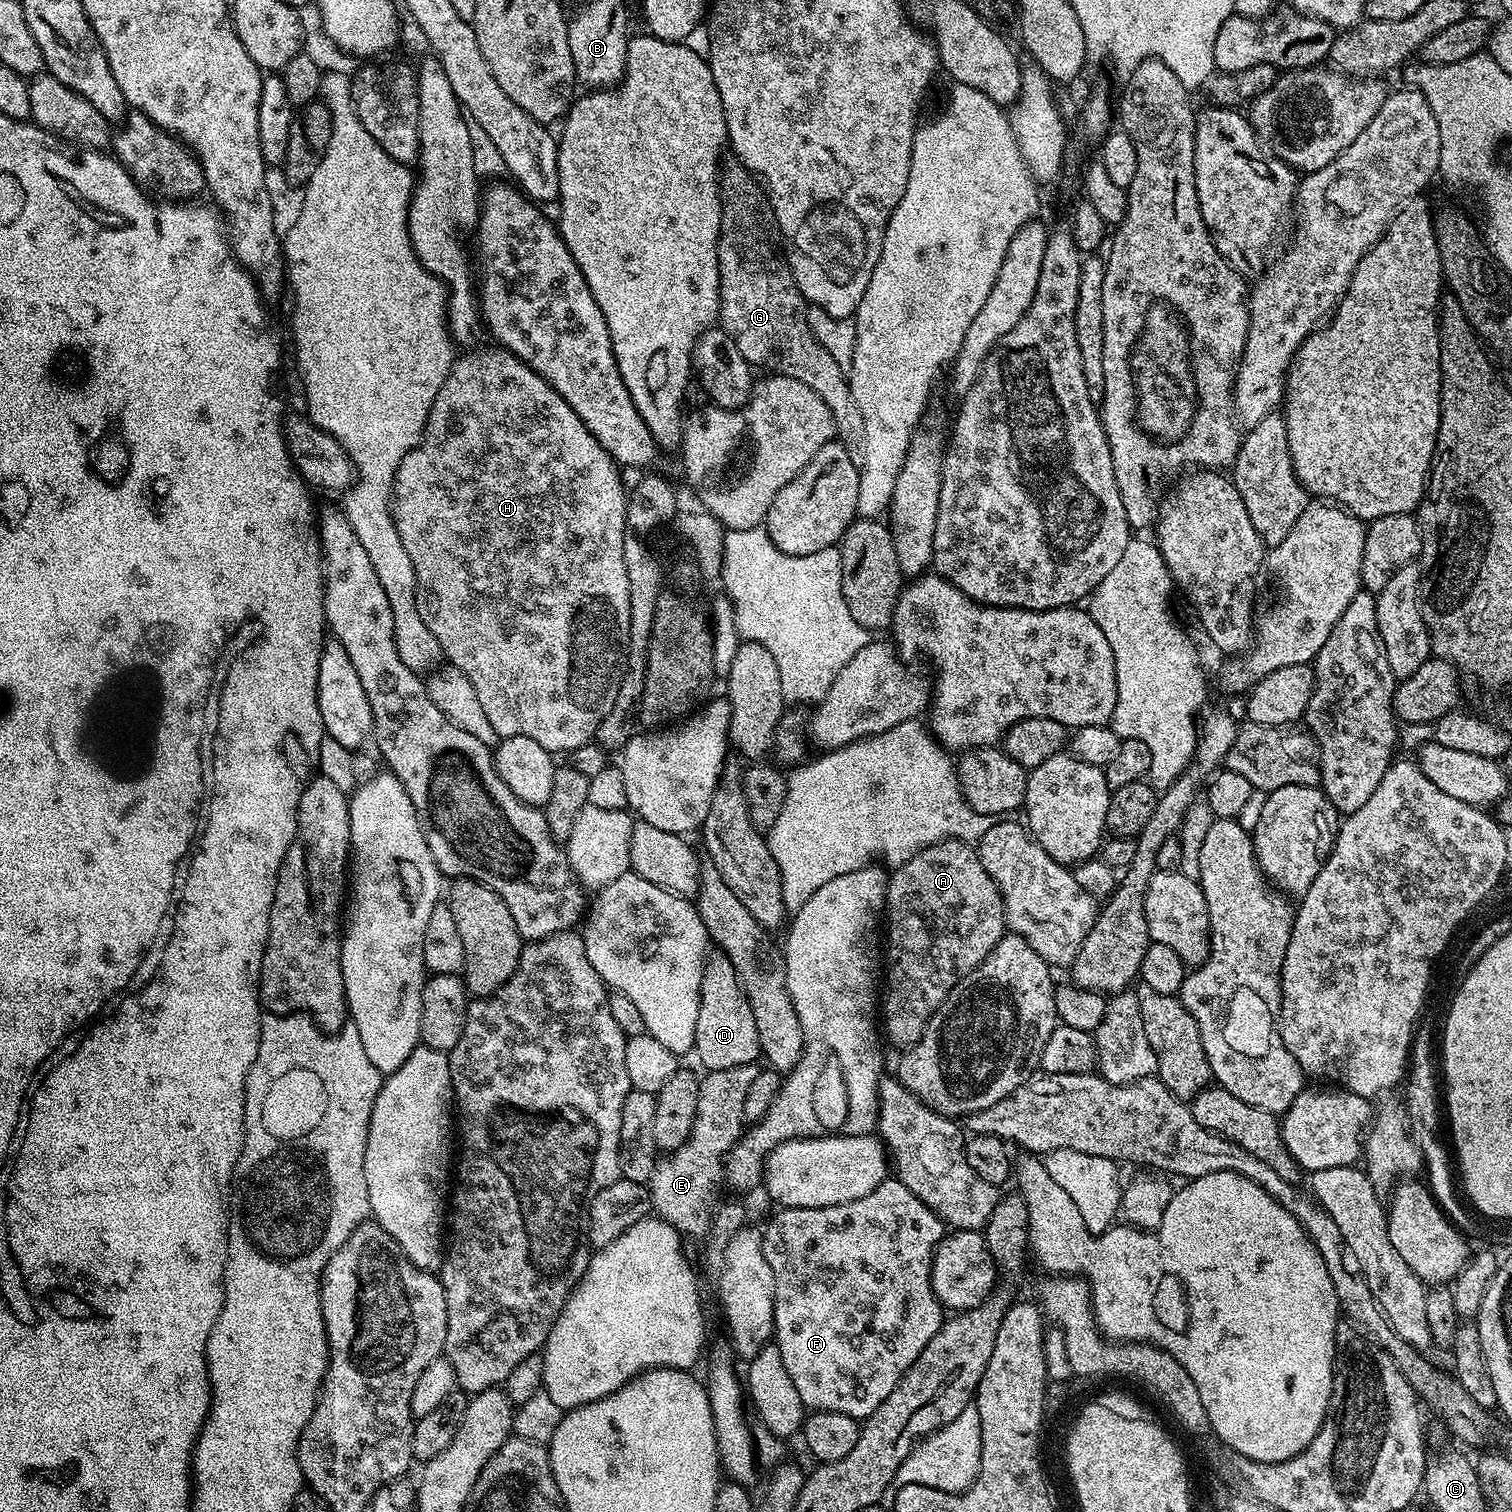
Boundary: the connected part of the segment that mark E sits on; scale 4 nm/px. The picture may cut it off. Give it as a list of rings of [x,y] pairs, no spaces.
[[[747,1064],[734,1066],[730,1070],[708,1072],[700,1082],[700,1113],[696,1115],[690,1138],[681,1148],[665,1155],[657,1163],[650,1181],[652,1207],[655,1215],[667,1224],[674,1225],[681,1237],[701,1236],[704,1238],[708,1235],[708,1228],[712,1225],[712,1213],[716,1211],[718,1203],[716,1195],[720,1192],[720,1183],[723,1185],[726,1180],[726,1157],[732,1151],[732,1147],[738,1143],[742,1129],[745,1127],[742,1106],[746,1102],[746,1093],[749,1092],[750,1082],[754,1082],[757,1071],[756,1064]]]

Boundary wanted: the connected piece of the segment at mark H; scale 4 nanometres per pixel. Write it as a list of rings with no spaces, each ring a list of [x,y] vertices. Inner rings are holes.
[[[499,346],[491,347],[468,352],[465,356],[457,355],[453,359],[448,377],[442,382],[430,406],[424,433],[400,459],[392,483],[392,517],[398,538],[402,538],[402,546],[406,546],[410,562],[414,562],[418,614],[422,614],[422,622],[426,622],[430,634],[438,638],[443,659],[458,666],[458,670],[470,678],[470,686],[474,686],[474,694],[478,694],[478,702],[482,702],[482,710],[486,710],[490,726],[494,726],[501,738],[534,738],[547,752],[571,754],[575,748],[595,737],[599,723],[606,718],[615,702],[627,666],[630,583],[623,557],[628,506],[626,490],[624,492],[624,484],[620,481],[621,469],[616,461],[600,441],[593,438],[575,410],[513,352]]]

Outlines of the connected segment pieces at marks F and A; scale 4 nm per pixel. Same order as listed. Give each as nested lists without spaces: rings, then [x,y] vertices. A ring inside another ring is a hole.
[[[889,1178],[881,1182],[866,1198],[858,1198],[854,1202],[846,1202],[838,1206],[822,1206],[821,1208],[780,1208],[772,1216],[772,1221],[762,1228],[762,1254],[766,1254],[766,1262],[770,1262],[770,1274],[774,1274],[774,1342],[782,1354],[782,1366],[786,1366],[786,1374],[798,1389],[798,1398],[802,1398],[805,1409],[818,1412],[837,1412],[846,1414],[856,1421],[867,1420],[886,1398],[890,1398],[890,1390],[898,1386],[898,1382],[914,1366],[918,1354],[926,1350],[926,1342],[938,1334],[946,1319],[946,1309],[932,1289],[932,1253],[936,1245],[946,1235],[946,1225],[902,1182]]]
[[[943,840],[934,846],[926,846],[926,850],[914,854],[914,858],[910,858],[900,868],[895,869],[895,871],[889,875],[888,899],[886,901],[886,917],[887,916],[888,952],[886,948],[886,972],[888,968],[888,989],[886,989],[885,992],[883,989],[882,992],[882,1032],[887,1039],[889,1036],[894,1043],[901,1044],[901,1049],[907,1050],[918,1042],[918,1038],[922,1038],[922,1034],[928,1025],[928,1019],[938,1011],[940,1003],[948,997],[954,985],[956,985],[963,976],[973,972],[974,969],[992,953],[994,946],[998,946],[1000,939],[1004,937],[1006,931],[1004,903],[1002,902],[1002,894],[998,890],[994,878],[990,878],[990,874],[986,874],[986,866],[982,866],[979,851],[977,851],[971,843],[962,840]]]

